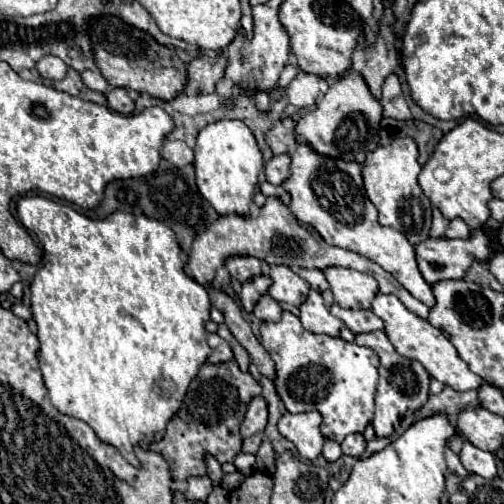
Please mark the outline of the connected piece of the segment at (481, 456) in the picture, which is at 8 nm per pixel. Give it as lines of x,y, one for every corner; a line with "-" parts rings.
464,441
460,453
458,453
462,465
466,467
466,471
492,479
496,477
496,463
494,463
494,455
488,451
482,451
478,447
474,447
470,441

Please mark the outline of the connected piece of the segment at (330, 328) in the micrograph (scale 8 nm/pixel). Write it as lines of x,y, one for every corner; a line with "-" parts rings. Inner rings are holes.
310,289
306,301
300,305
300,321
308,331
326,333
326,335
334,335
334,337
338,335
338,331
342,327
342,321
326,309
322,295
314,289

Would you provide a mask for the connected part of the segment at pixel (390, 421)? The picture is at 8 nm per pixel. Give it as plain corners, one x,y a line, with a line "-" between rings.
384,331
360,333
360,335
356,335
354,343
374,349
380,357
380,367
378,367
380,379
378,379
378,387
376,387
376,411
374,411
372,425
374,425
374,431
378,437
390,437
394,433
394,429
400,427
400,421
404,415
412,415
414,411
422,409
424,403
428,401
430,375
418,361
398,355

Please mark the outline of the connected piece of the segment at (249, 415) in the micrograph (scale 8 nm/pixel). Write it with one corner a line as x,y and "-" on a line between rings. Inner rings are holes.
254,397
248,405
248,411
244,415
244,421
240,423
240,435
242,437
252,437
256,433
262,433
268,421
268,409
266,401
262,397

